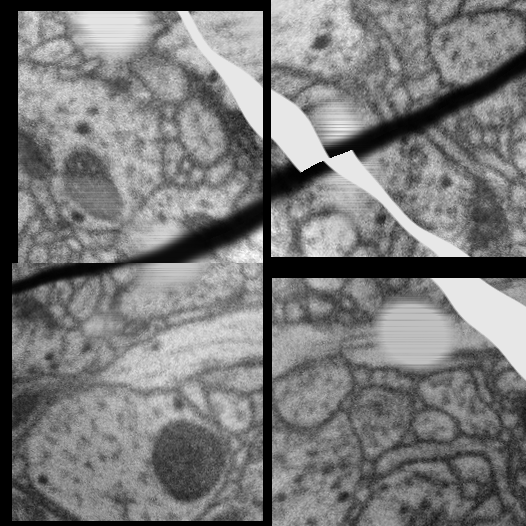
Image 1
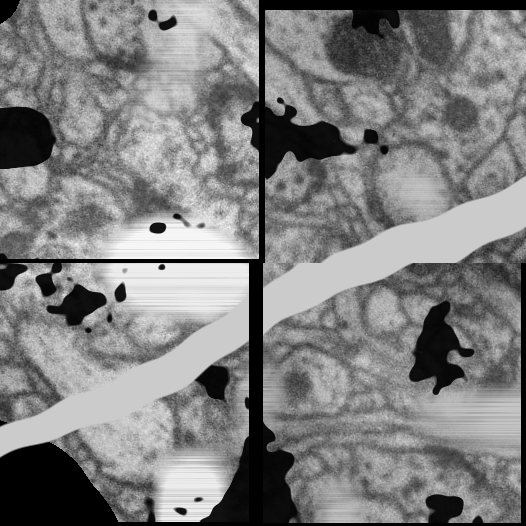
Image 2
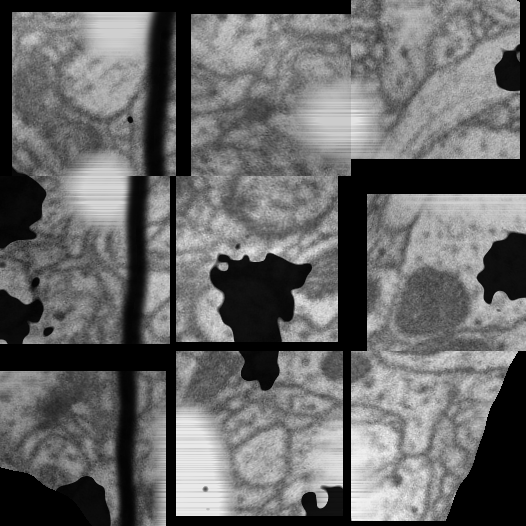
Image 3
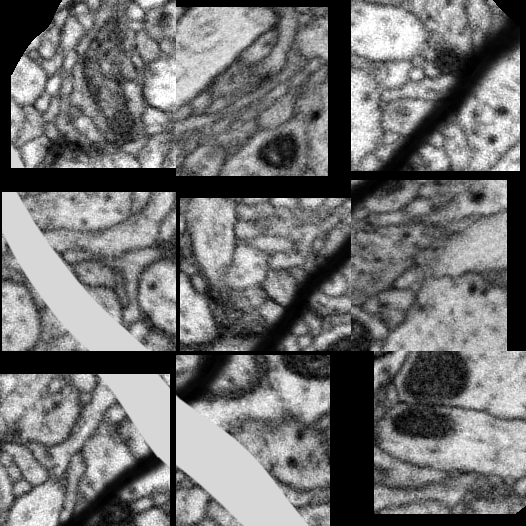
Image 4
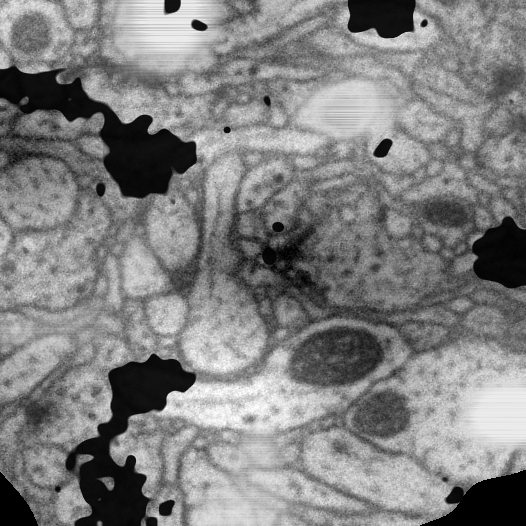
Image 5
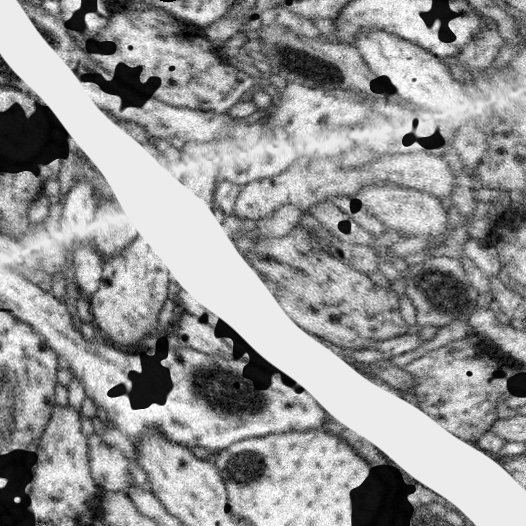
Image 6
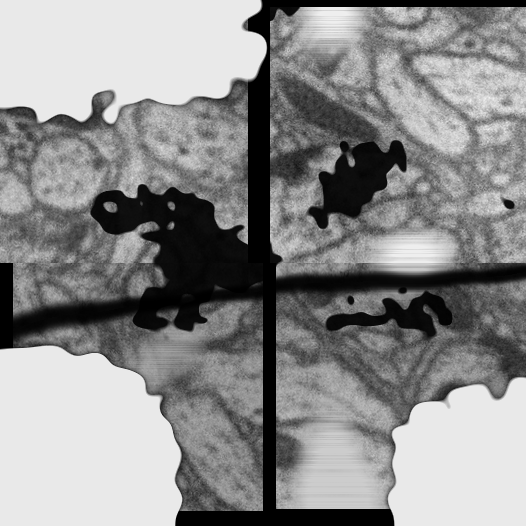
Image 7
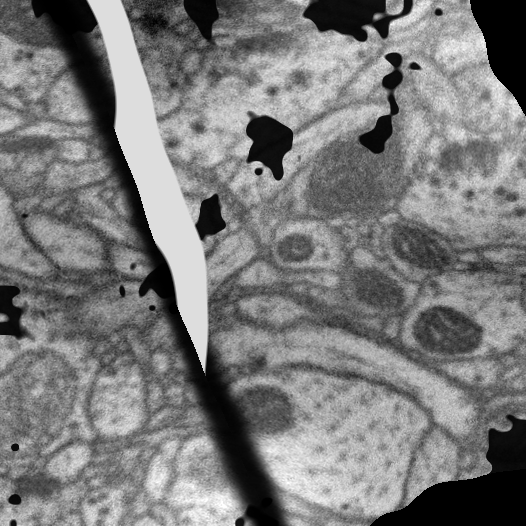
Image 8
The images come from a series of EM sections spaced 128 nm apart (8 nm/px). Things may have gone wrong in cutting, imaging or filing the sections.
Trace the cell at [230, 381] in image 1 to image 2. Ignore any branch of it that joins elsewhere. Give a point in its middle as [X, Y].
[324, 94]

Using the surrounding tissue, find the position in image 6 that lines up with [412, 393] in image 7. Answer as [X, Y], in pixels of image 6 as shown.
[400, 381]

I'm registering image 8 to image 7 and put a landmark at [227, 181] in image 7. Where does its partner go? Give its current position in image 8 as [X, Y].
[187, 96]

